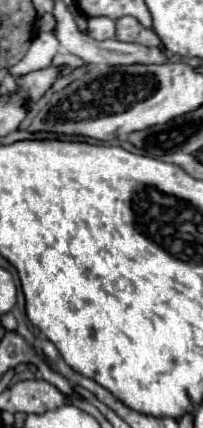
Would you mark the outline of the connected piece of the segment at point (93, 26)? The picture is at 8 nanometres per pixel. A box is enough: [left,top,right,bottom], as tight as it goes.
[88,17,114,41]

